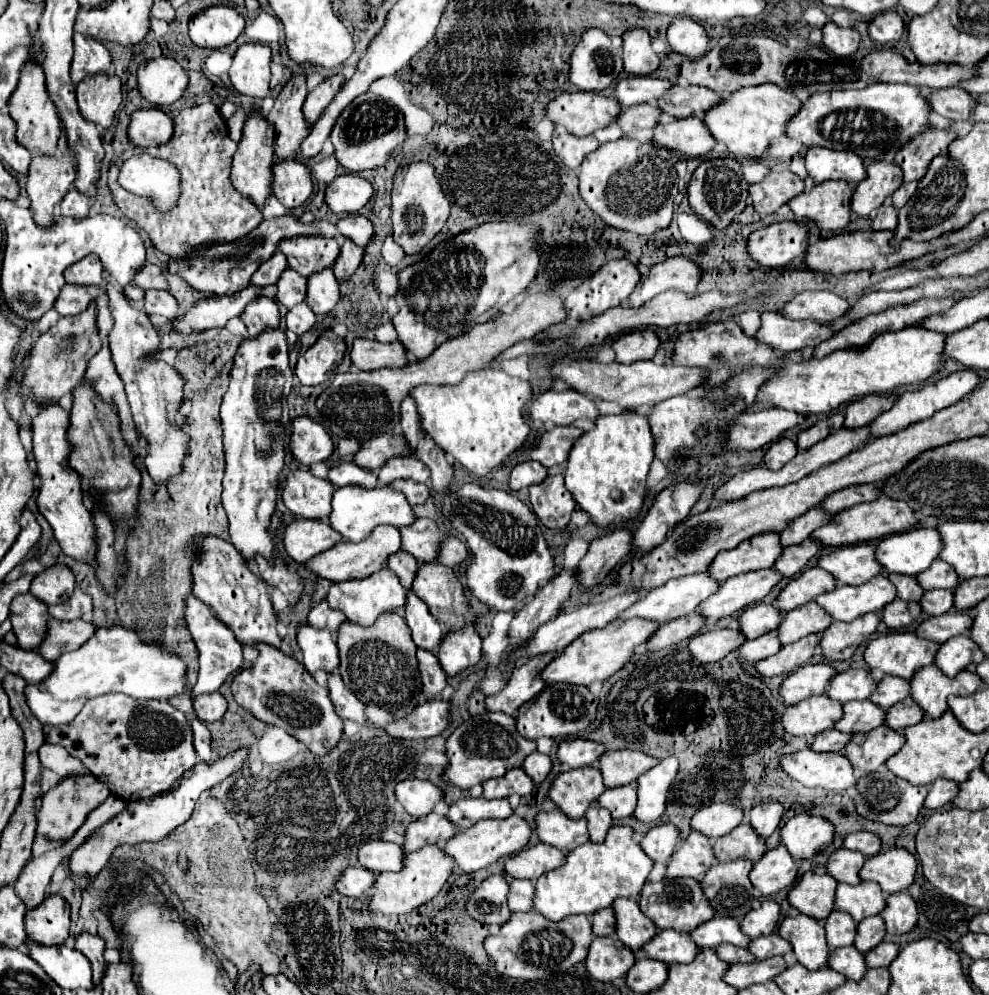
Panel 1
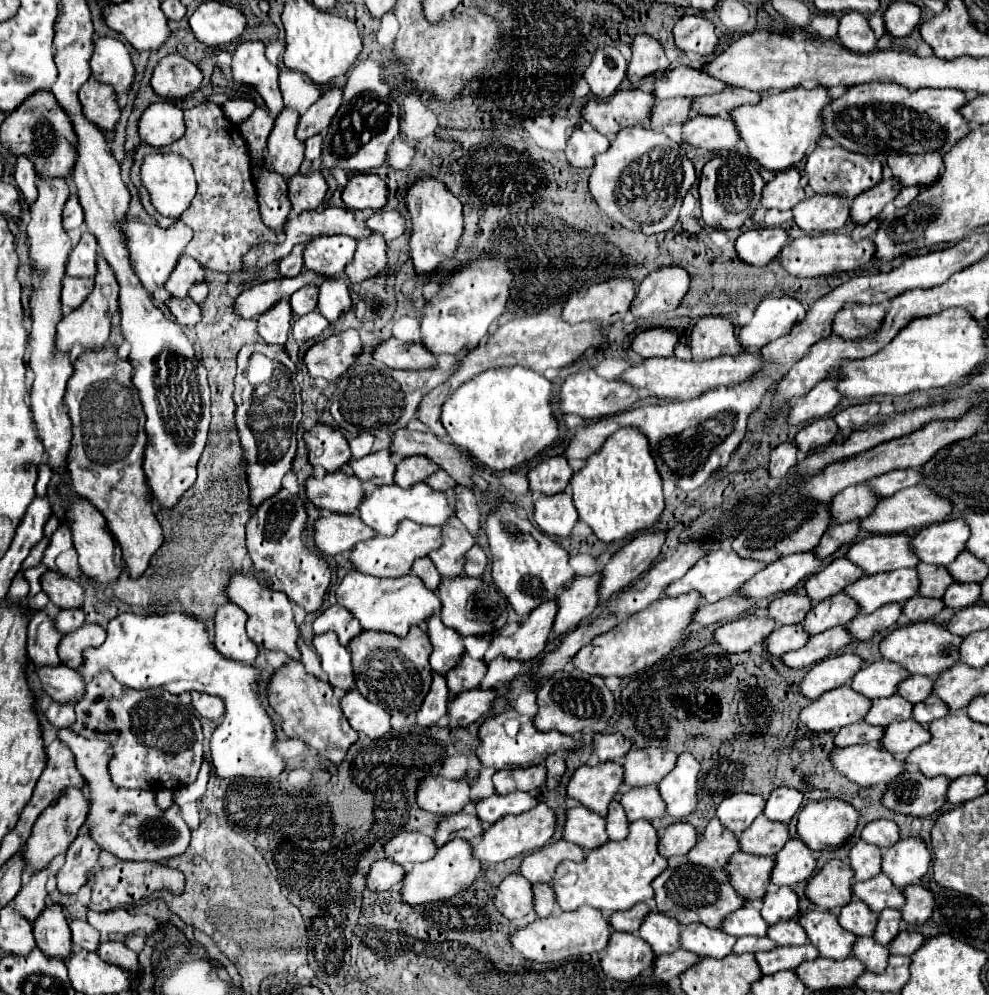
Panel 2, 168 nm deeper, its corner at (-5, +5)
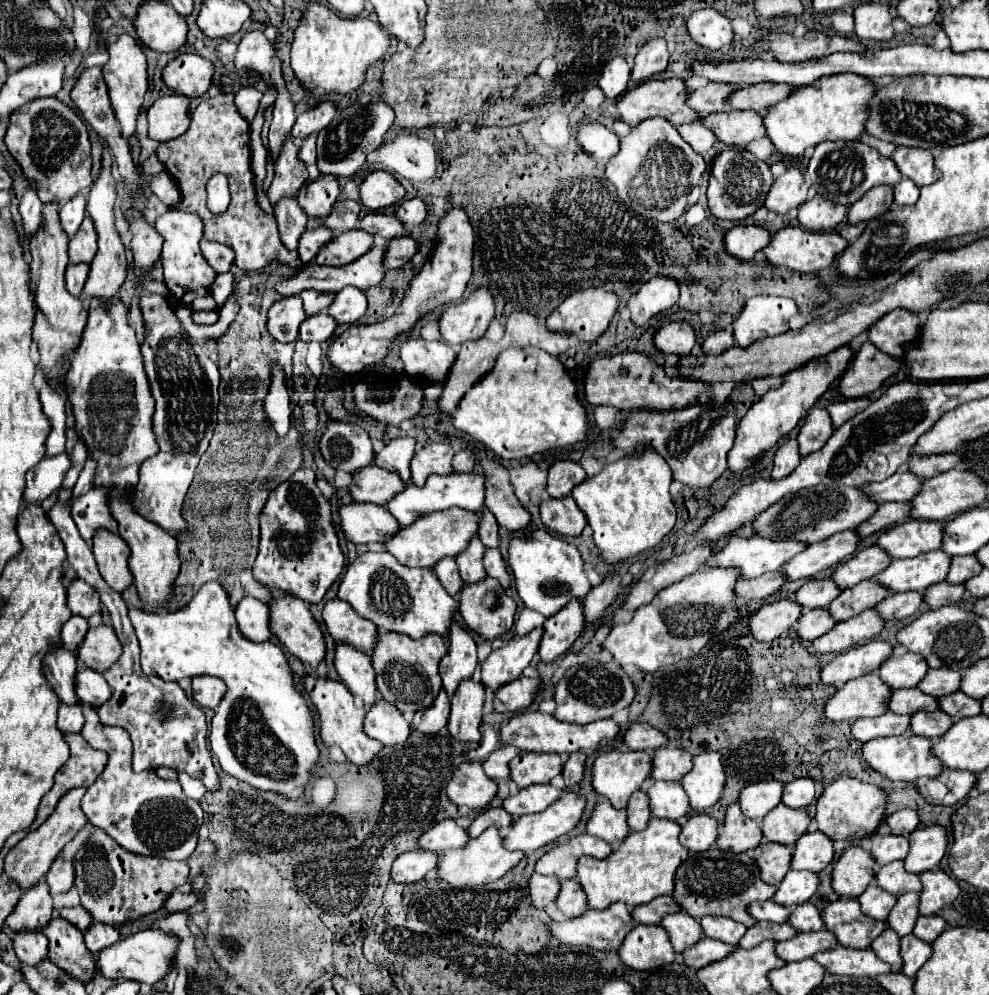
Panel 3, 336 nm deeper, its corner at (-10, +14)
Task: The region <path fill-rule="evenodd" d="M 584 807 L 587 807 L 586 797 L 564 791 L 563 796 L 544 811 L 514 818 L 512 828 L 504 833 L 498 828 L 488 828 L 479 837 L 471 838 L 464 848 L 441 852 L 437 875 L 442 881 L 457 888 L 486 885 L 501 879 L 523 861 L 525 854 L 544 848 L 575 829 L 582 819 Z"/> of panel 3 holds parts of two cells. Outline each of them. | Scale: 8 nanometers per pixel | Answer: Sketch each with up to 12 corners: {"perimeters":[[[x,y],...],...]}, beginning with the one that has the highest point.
{"perimeters":[[[564,791],[544,811],[514,818],[504,845],[525,854],[575,829],[586,797]],[[488,828],[441,852],[436,871],[453,887],[476,887],[515,869],[523,851]]]}

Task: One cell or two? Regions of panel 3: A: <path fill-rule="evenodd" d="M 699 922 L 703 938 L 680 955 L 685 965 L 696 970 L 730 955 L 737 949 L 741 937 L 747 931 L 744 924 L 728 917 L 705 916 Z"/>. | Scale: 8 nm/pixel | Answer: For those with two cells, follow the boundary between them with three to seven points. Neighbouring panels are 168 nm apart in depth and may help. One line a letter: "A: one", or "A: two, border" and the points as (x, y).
A: two, border (703, 936), (722, 940), (736, 946)

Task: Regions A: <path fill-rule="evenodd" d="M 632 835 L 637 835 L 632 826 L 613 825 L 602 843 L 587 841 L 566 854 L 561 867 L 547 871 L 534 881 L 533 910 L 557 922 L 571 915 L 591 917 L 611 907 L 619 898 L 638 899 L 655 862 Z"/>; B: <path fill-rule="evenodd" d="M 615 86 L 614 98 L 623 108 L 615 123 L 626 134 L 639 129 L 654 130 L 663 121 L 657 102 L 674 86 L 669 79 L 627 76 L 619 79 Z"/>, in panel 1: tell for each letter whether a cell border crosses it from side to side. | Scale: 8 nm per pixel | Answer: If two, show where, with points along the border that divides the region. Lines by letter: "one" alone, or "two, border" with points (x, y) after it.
A: one
B: two, border (656, 104), (644, 102), (623, 108)

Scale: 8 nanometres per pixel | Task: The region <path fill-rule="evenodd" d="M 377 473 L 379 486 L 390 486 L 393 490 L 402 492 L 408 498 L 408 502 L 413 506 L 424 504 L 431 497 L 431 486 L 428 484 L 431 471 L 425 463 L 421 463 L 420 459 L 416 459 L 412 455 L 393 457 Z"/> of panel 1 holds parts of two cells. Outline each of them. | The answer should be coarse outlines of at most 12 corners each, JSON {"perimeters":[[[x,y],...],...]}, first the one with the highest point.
{"perimeters":[[[414,456],[393,457],[378,470],[379,486],[395,479],[428,483],[431,471]],[[395,479],[390,487],[402,492],[413,506],[431,497],[428,483]]]}

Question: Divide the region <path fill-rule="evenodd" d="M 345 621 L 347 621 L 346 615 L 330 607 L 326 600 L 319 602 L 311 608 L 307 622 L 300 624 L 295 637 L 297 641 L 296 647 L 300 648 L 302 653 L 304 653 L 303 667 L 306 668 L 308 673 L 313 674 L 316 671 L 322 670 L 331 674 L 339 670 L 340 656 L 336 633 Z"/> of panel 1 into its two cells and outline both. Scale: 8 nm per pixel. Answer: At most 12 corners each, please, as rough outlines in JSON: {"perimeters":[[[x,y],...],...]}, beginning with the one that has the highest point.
{"perimeters":[[[326,600],[314,605],[307,617],[310,627],[336,634],[346,615]],[[297,628],[296,647],[308,673],[339,670],[336,634]]]}

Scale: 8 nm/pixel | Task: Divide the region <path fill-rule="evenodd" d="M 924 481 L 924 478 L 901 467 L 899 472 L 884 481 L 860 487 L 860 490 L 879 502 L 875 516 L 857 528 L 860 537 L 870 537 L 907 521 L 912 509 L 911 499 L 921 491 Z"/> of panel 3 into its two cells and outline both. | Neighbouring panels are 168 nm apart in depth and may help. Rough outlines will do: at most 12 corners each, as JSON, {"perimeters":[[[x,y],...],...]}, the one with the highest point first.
{"perimeters":[[[901,467],[860,490],[879,504],[908,502],[924,478]],[[912,502],[879,504],[857,530],[862,538],[910,518]]]}

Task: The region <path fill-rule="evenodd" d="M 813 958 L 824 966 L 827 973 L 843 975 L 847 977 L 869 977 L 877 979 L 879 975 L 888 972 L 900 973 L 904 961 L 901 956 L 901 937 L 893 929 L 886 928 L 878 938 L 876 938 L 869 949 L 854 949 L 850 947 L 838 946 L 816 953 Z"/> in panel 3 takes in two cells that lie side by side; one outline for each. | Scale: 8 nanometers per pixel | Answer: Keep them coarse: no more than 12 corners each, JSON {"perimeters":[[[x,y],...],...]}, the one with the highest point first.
{"perimeters":[[[886,928],[872,942],[879,959],[901,972],[901,937]],[[838,946],[813,958],[834,975],[877,979],[891,972],[872,948]]]}

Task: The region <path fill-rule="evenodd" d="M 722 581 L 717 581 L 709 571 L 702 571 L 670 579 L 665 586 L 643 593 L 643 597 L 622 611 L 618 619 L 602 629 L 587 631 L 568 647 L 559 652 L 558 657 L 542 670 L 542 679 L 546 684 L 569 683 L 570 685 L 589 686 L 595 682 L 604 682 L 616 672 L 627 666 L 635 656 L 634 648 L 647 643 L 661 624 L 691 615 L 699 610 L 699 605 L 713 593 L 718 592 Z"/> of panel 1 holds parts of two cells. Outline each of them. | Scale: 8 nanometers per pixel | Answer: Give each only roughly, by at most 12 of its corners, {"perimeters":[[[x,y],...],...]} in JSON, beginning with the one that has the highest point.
{"perimeters":[[[709,571],[644,592],[619,619],[669,623],[691,615],[723,582]],[[615,619],[542,670],[546,684],[589,686],[627,666],[661,624]]]}

